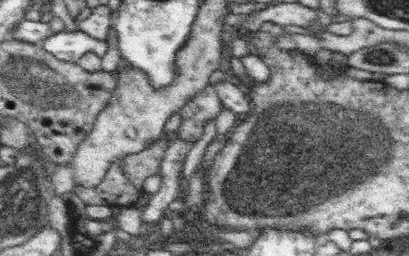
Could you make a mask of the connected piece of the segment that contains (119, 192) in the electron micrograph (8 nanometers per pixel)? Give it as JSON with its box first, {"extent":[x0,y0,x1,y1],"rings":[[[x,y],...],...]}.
{"extent":[76,161,142,205],"rings":[[[117,161],[109,168],[107,178],[99,184],[99,188],[79,188],[76,190],[78,197],[87,205],[119,205],[135,203],[142,193],[137,191],[133,184],[122,172],[121,162]]]}

